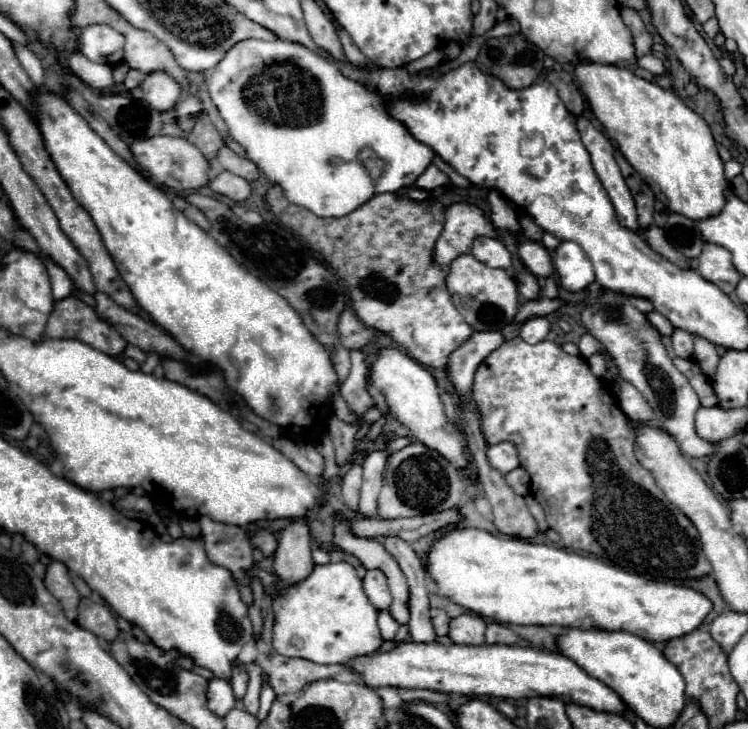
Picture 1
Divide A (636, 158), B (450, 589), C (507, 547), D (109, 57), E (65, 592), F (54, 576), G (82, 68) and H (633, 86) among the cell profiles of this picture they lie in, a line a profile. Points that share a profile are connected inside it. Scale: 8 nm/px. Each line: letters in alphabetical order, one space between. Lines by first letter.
A H
B C
D
E F
G

